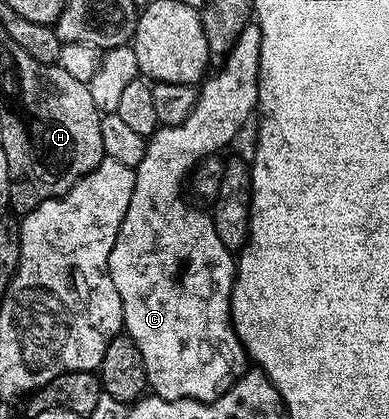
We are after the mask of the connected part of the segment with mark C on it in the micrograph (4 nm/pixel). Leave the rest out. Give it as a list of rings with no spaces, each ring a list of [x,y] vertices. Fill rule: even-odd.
[[[255,20],[250,21],[250,24],[247,25],[243,31],[240,32],[239,38],[236,40],[233,50],[229,52],[229,55],[224,57],[222,61],[222,68],[218,70],[214,76],[211,74],[206,75],[204,79],[200,81],[199,87],[196,89],[197,94],[197,104],[191,110],[191,114],[187,114],[187,118],[183,121],[182,124],[171,124],[168,126],[158,127],[157,131],[153,133],[152,136],[148,137],[145,153],[143,154],[143,158],[140,162],[135,166],[135,190],[131,194],[131,202],[127,206],[127,214],[123,214],[123,222],[119,226],[119,234],[115,238],[115,246],[111,250],[111,258],[109,259],[109,273],[111,274],[111,282],[115,282],[115,290],[119,290],[119,298],[123,302],[123,314],[125,315],[125,327],[124,331],[133,339],[135,342],[135,346],[139,346],[139,354],[143,354],[143,366],[147,370],[147,378],[149,379],[149,388],[151,389],[152,395],[162,396],[165,400],[204,400],[206,402],[211,400],[216,400],[219,395],[219,384],[224,385],[226,383],[225,375],[229,372],[229,364],[233,364],[236,362],[240,356],[243,356],[243,349],[241,347],[241,342],[237,338],[237,333],[233,331],[233,322],[229,314],[229,295],[231,294],[231,290],[233,289],[233,278],[235,275],[235,256],[234,253],[230,250],[229,247],[224,244],[224,242],[219,238],[219,234],[215,230],[215,226],[213,225],[213,217],[210,215],[208,211],[205,212],[201,208],[189,208],[189,204],[187,201],[181,197],[181,188],[183,192],[183,185],[186,183],[187,177],[193,171],[193,165],[200,162],[200,160],[205,156],[212,156],[214,154],[220,153],[222,150],[221,147],[228,145],[231,140],[235,138],[236,131],[239,130],[241,126],[245,124],[245,121],[250,119],[254,115],[256,106],[257,106],[257,98],[259,96],[259,78],[261,77],[261,44],[262,44],[262,30],[261,27],[257,24]]]

